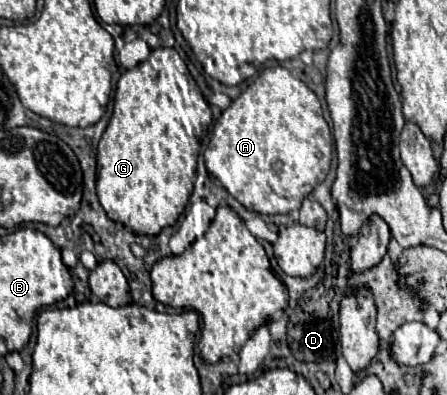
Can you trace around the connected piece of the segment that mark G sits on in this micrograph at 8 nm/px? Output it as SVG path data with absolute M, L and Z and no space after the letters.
M154 49L146 61L126 71L114 95L112 119L98 143L96 191L100 205L112 221L132 229L134 235L158 235L164 227L176 225L190 199L196 177L200 139L212 123L210 105L204 101L186 63L174 49Z

